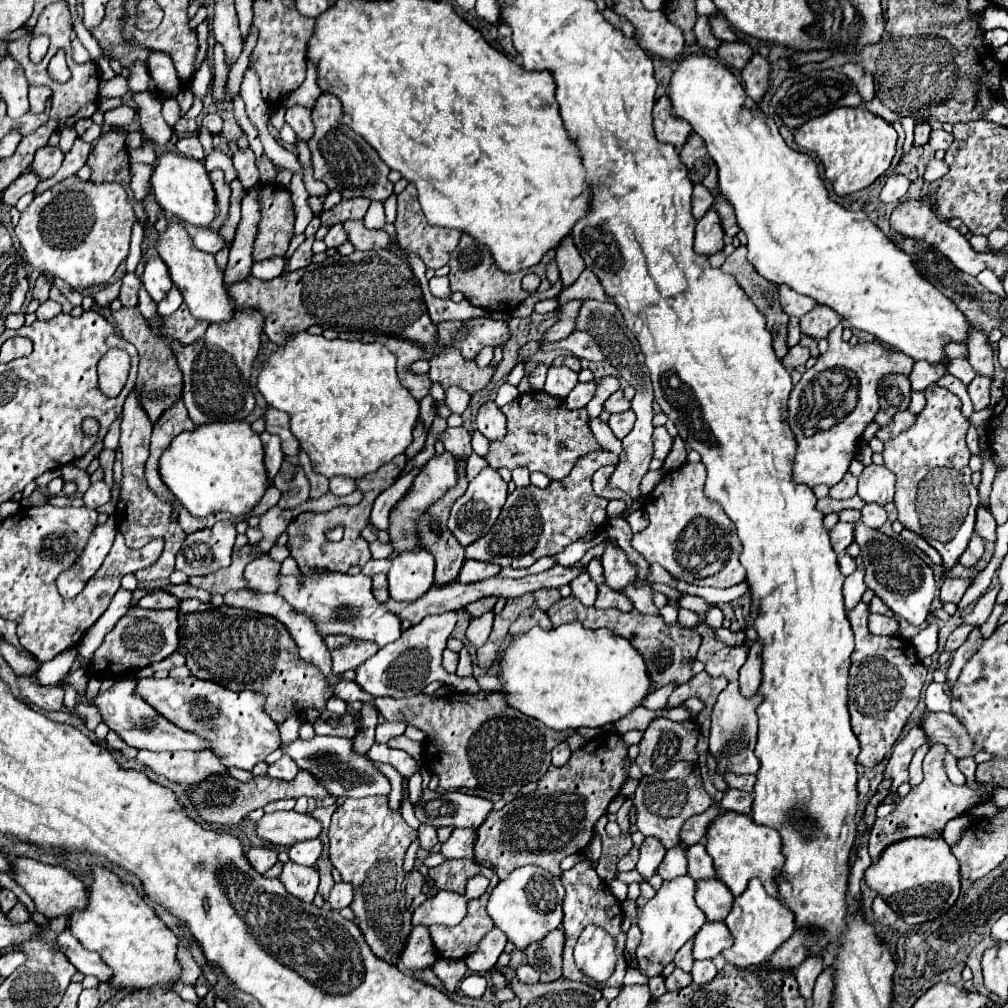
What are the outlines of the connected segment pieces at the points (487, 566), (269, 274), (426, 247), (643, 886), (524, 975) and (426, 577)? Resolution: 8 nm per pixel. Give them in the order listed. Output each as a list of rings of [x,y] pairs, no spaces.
[[[464,561],[462,569],[460,569],[460,581],[462,583],[474,583],[474,581],[482,581],[488,579],[492,575],[498,575],[502,567],[494,565],[494,563],[482,563],[482,561]]]
[[[272,257],[272,259],[254,262],[251,274],[262,280],[272,280],[274,277],[280,277],[282,271],[284,271],[284,259]]]
[[[408,185],[400,195],[398,195],[398,217],[396,217],[396,231],[398,231],[398,239],[396,243],[408,251],[408,253],[416,253],[420,255],[420,259],[426,263],[426,267],[430,269],[438,269],[442,265],[448,263],[450,253],[456,249],[456,245],[460,243],[462,233],[456,229],[446,229],[446,227],[436,227],[436,225],[428,225],[420,203],[418,203],[418,195],[416,195],[416,187]]]
[[[642,881],[642,883],[640,883],[640,897],[636,899],[638,907],[644,907],[654,895],[656,895],[656,891],[650,887],[650,883],[648,883],[648,881]]]
[[[520,965],[518,969],[516,969],[516,973],[518,973],[518,981],[520,983],[526,983],[526,985],[532,985],[532,983],[538,983],[538,971],[534,969],[534,967],[530,967],[530,965]]]
[[[426,547],[400,553],[392,559],[388,571],[390,597],[396,601],[414,601],[434,585],[434,557]]]

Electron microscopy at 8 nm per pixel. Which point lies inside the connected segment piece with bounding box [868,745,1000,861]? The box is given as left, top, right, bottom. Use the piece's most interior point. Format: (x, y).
(928, 807)

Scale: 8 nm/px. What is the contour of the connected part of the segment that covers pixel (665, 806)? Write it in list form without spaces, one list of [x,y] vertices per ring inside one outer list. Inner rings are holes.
[[[678,761],[666,773],[654,773],[654,775],[642,777],[636,787],[632,803],[634,803],[634,811],[636,811],[638,831],[642,835],[658,837],[666,849],[672,849],[680,841],[678,835],[680,835],[682,823],[696,813],[704,813],[708,807],[714,805],[714,799],[706,793],[704,785],[702,785],[698,765]]]

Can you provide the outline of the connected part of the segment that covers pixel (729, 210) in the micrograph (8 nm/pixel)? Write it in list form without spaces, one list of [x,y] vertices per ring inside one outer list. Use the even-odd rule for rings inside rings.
[[[719,191],[715,194],[714,208],[720,217],[725,235],[735,237],[741,229],[737,223],[732,205]]]

